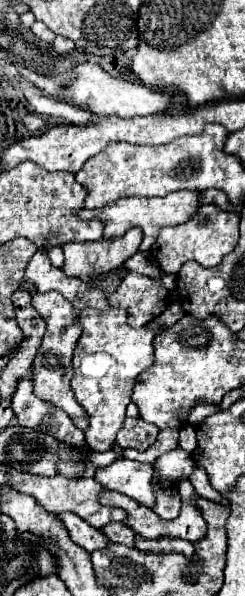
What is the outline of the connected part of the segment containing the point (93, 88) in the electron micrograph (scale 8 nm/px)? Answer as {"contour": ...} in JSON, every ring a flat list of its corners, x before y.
{"contour":[[82,63,76,67,76,79,62,89,58,97,52,97,56,101,64,101,70,105,88,105,92,113,96,115,118,115,118,117,138,117,138,115,152,115,160,113,170,105,170,93,168,91,154,91,146,87,144,83,132,83,126,79,118,79,108,75,100,65,96,63]]}

